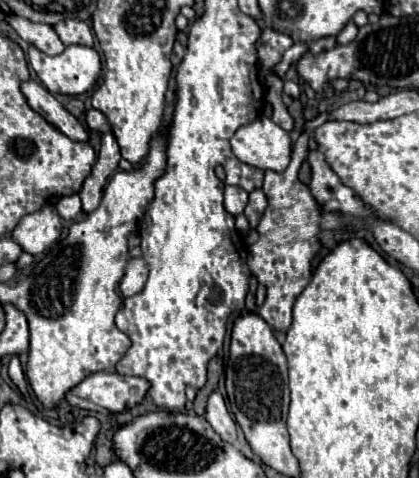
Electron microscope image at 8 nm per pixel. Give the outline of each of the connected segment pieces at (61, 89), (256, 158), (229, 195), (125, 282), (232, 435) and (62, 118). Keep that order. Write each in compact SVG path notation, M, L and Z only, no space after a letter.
M30 46L26 56L28 56L28 62L32 64L34 72L42 80L42 84L52 94L66 94L66 96L84 94L86 90L90 90L96 84L96 80L100 76L100 68L102 68L98 52L94 48L88 48L88 46L66 46L66 50L58 56L48 56L48 54L40 52L38 48Z
M260 116L236 130L230 140L234 156L260 170L286 170L292 152L292 140L286 130L274 124L268 116Z
M226 186L224 194L224 206L232 216L238 216L244 212L244 206L248 202L248 192L238 186Z
M130 258L128 266L126 266L126 274L120 280L120 292L124 298L134 296L138 292L142 292L144 284L148 278L148 266L142 258Z
M218 390L212 392L212 396L208 398L208 406L206 406L204 418L208 420L208 424L216 430L216 434L224 442L230 442L230 444L236 442L236 424L234 424L230 412L226 410L224 398L222 398L222 394Z
M28 80L22 82L22 92L28 100L28 104L52 126L56 126L60 132L64 132L68 138L78 140L78 142L88 142L90 136L86 128L38 82Z

